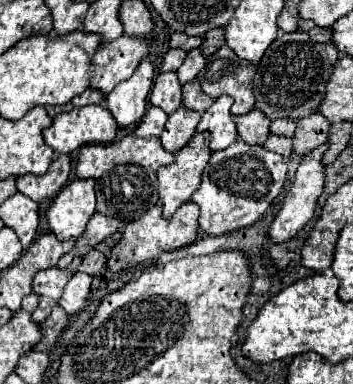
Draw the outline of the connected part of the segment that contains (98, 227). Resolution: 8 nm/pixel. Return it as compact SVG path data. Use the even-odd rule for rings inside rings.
M95 213L91 217L91 223L87 223L87 231L77 239L75 247L67 253L67 261L61 261L59 267L67 267L73 261L73 257L77 257L77 255L85 257L91 249L95 249L97 243L101 243L103 239L117 233L123 225L125 223L121 219L115 219L115 217L109 217L103 213Z

